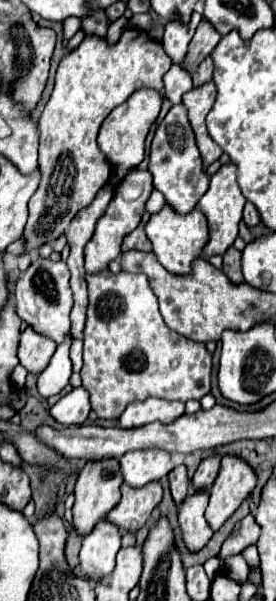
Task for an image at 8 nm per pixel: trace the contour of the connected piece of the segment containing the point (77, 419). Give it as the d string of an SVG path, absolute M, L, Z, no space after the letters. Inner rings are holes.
M85 387L69 391L51 407L51 415L63 425L81 425L87 419L89 411L89 393Z

